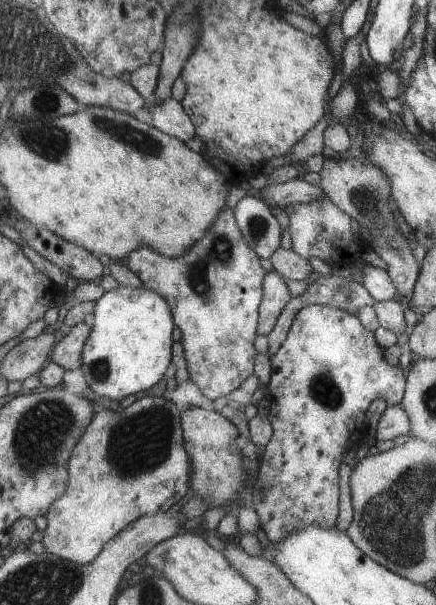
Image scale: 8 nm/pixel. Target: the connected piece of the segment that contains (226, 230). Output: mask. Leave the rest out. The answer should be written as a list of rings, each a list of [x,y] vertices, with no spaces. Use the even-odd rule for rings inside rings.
[[[228,206],[218,213],[206,234],[179,257],[168,258],[150,247],[140,247],[126,257],[128,268],[144,286],[163,296],[171,306],[174,324],[182,332],[180,342],[185,350],[189,379],[210,400],[228,396],[255,372],[257,351],[254,338],[263,297],[263,280],[267,273],[259,258],[245,242],[234,211]]]

